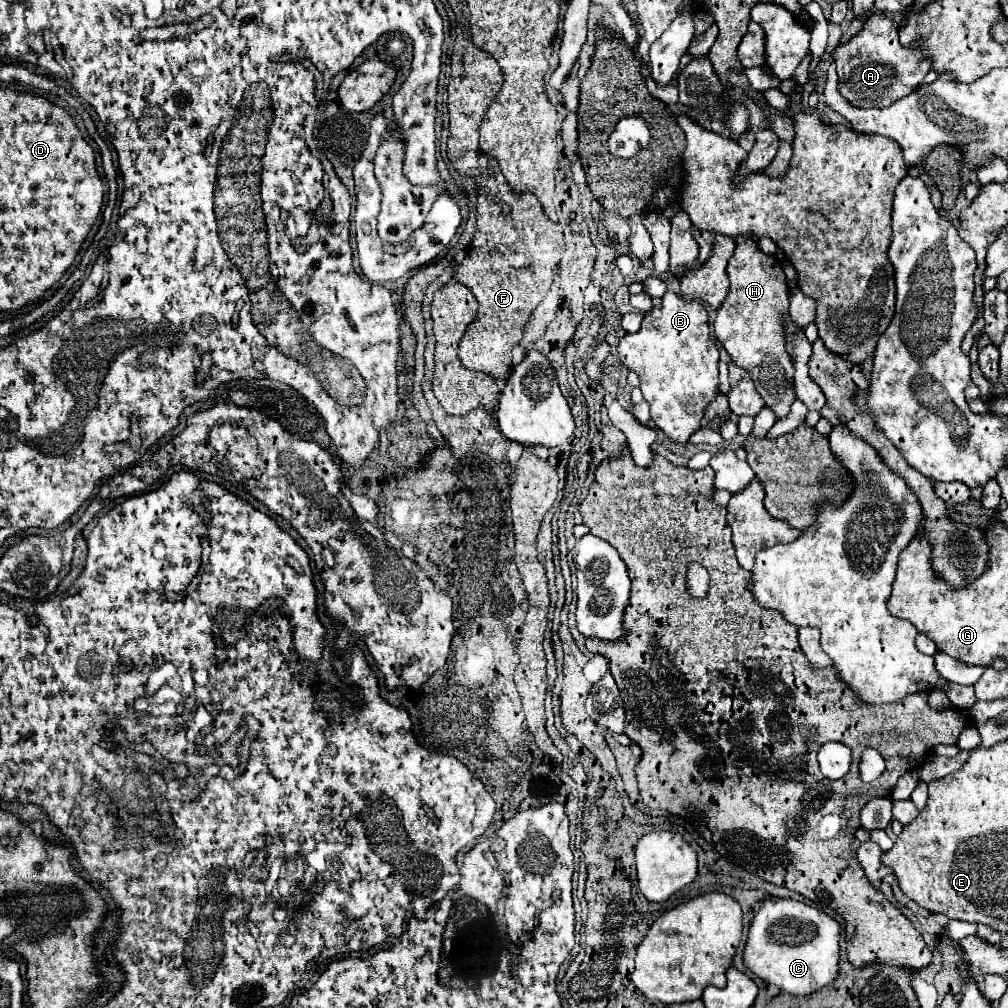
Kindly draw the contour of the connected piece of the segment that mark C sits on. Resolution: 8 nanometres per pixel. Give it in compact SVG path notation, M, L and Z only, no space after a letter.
M789 898L765 900L751 922L743 950L743 964L761 980L775 984L789 994L813 994L833 982L837 976L839 930L839 922L817 908Z

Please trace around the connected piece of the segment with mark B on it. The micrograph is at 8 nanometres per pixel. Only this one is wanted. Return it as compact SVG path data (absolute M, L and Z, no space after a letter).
M667 290L661 306L645 314L641 330L625 334L617 346L621 364L635 372L641 382L643 398L651 404L655 426L673 442L685 444L699 430L703 410L719 390L719 350L709 336L707 310L699 300L683 300Z

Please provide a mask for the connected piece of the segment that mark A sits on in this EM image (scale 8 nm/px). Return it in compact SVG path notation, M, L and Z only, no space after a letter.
M871 14L863 28L839 44L833 52L839 74L839 92L857 108L883 108L911 94L931 70L931 60L917 48L903 48L897 36L897 22L885 14Z

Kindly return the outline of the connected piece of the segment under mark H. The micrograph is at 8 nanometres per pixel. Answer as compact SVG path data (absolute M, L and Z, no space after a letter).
M737 236L733 240L735 252L727 266L729 294L717 308L713 330L733 362L751 374L751 380L765 404L777 414L777 418L785 418L785 410L789 410L795 400L795 368L785 350L781 324L781 316L789 310L789 286L779 260L761 252L755 236Z

